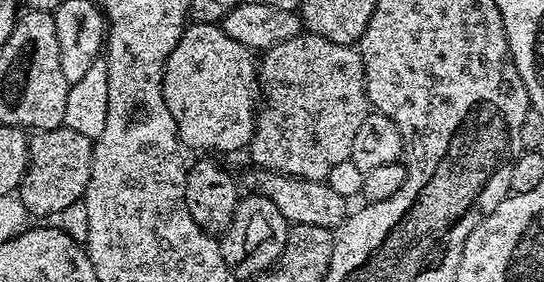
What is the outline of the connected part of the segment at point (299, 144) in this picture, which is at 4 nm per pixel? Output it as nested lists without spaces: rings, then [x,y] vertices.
[[[303,32],[265,51],[257,68],[260,102],[266,105],[266,110],[259,109],[254,120],[254,134],[248,147],[250,158],[255,162],[253,165],[308,181],[329,179],[330,170],[349,159],[352,140],[356,140],[356,132],[371,109],[366,99],[364,64],[357,49],[332,44],[332,40],[324,40],[324,36]]]

